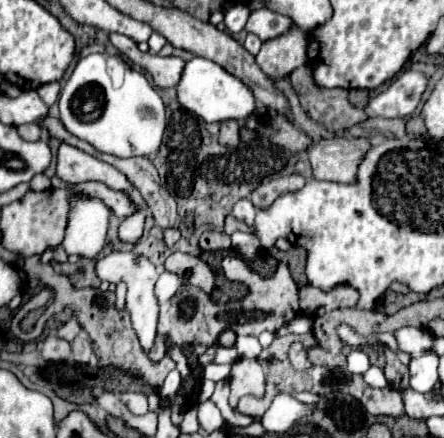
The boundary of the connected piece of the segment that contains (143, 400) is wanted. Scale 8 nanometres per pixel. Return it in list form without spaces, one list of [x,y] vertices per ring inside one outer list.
[[[123,392],[121,400],[127,404],[127,408],[133,414],[147,414],[147,396],[141,392]]]

